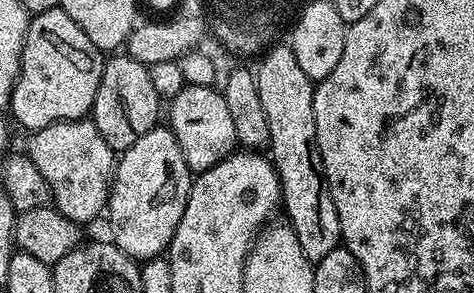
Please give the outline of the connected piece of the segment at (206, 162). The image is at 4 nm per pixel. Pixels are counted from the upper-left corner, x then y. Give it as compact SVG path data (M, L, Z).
M187 84L181 89L179 96L175 96L168 103L167 114L168 110L167 125L172 130L175 140L179 140L183 160L187 160L190 171L200 172L211 168L234 153L237 146L235 124L231 120L227 100L223 100L220 89Z

